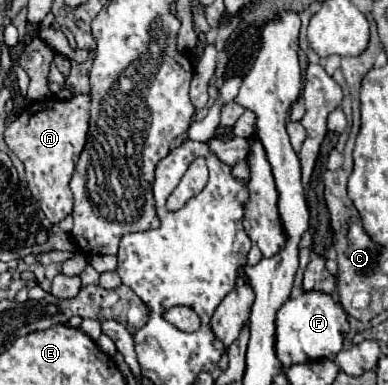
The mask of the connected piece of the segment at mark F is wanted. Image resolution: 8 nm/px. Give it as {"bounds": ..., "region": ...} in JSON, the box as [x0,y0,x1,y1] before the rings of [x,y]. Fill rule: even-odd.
{"bounds":[274,291,350,369],"region":[[[306,291],[298,297],[288,299],[280,307],[276,315],[274,351],[284,369],[296,363],[306,363],[316,359],[334,359],[340,353],[348,331],[350,331],[350,325],[348,325],[346,313],[338,305],[338,301],[334,301],[332,295],[326,295],[320,291]]]}

